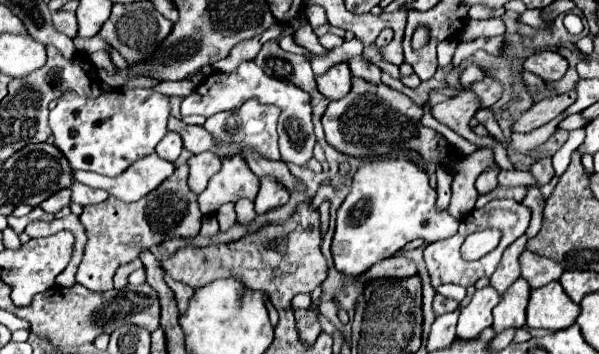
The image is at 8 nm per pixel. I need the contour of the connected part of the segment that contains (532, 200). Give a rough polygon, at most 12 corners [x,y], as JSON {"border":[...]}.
{"border":[[528,185],[526,207],[532,209],[528,239],[540,231],[544,199],[538,187]]}

